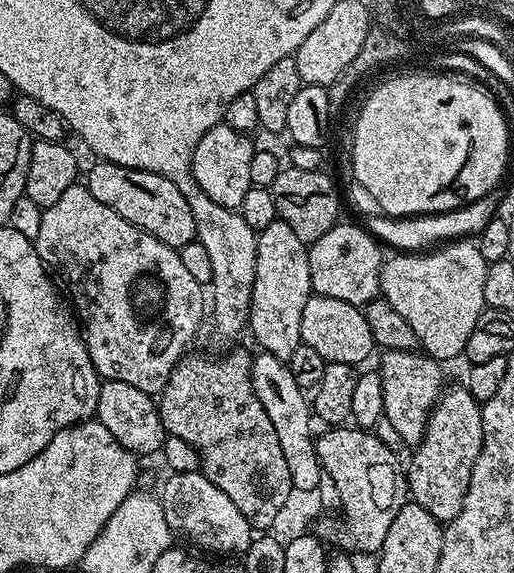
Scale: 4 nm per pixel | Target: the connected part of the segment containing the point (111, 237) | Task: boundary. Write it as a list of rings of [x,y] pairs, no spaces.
[[[77,183],[66,187],[66,191],[55,200],[52,206],[44,210],[42,228],[38,230],[34,244],[45,266],[57,278],[60,276],[64,280],[64,285],[68,288],[69,293],[67,293],[67,296],[70,298],[70,301],[70,296],[72,296],[73,302],[71,301],[71,304],[74,306],[75,316],[82,326],[84,346],[88,348],[90,359],[94,363],[94,367],[101,378],[105,381],[121,380],[124,383],[130,383],[133,387],[138,387],[139,391],[151,395],[159,394],[160,390],[164,388],[164,384],[167,383],[168,376],[172,373],[174,366],[180,361],[181,357],[189,352],[190,346],[188,344],[195,339],[196,332],[200,329],[200,320],[203,317],[205,320],[206,317],[205,294],[204,297],[200,294],[203,293],[202,287],[198,283],[194,283],[194,278],[186,272],[186,266],[182,264],[179,252],[170,248],[166,243],[154,239],[154,235],[150,235],[146,231],[142,231],[138,227],[126,223],[126,219],[122,219],[122,215],[118,215],[118,211],[110,211],[110,207],[106,207],[106,203],[98,203],[98,199],[94,199],[94,195],[90,195],[88,186],[84,183]]]

